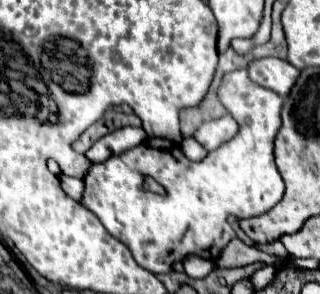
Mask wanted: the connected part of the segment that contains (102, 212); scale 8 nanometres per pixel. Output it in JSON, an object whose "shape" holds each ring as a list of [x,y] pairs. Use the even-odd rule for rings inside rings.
{"shape":[[[281,58],[251,60],[247,70],[249,74],[245,70],[229,72],[221,82],[219,98],[241,124],[241,132],[215,148],[219,152],[211,150],[201,162],[191,162],[189,158],[183,160],[179,142],[147,138],[123,154],[91,164],[83,178],[85,190],[79,204],[93,212],[107,232],[121,240],[137,264],[149,272],[167,274],[175,262],[191,254],[215,262],[223,248],[236,237],[233,228],[228,226],[229,215],[261,216],[283,196],[285,184],[273,164],[273,140],[281,128],[283,98],[289,96],[301,72]],[[143,176],[151,176],[165,186],[165,194],[145,194]],[[203,176],[209,176],[209,184],[205,184],[207,178]]]}

